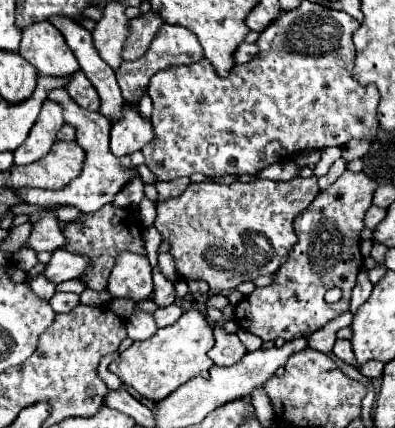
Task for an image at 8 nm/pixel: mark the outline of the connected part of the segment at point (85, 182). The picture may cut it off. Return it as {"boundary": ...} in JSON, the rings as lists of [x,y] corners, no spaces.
{"boundary":[[[54,89],[50,91],[50,101],[60,103],[63,108],[63,116],[66,123],[76,127],[76,141],[78,145],[86,151],[86,163],[84,169],[80,173],[80,177],[76,177],[70,185],[66,185],[66,189],[62,191],[50,191],[46,193],[46,189],[16,189],[16,195],[22,197],[22,201],[26,203],[36,203],[40,207],[50,207],[54,203],[62,203],[62,205],[72,205],[76,209],[80,209],[82,213],[88,211],[98,211],[102,205],[110,203],[114,199],[114,195],[118,191],[122,191],[122,187],[126,183],[130,183],[134,177],[138,177],[138,167],[132,165],[130,157],[116,157],[112,155],[110,147],[108,147],[108,139],[110,139],[110,121],[106,117],[102,117],[100,113],[92,113],[82,109],[80,105],[76,105],[70,95],[64,89]]]}

